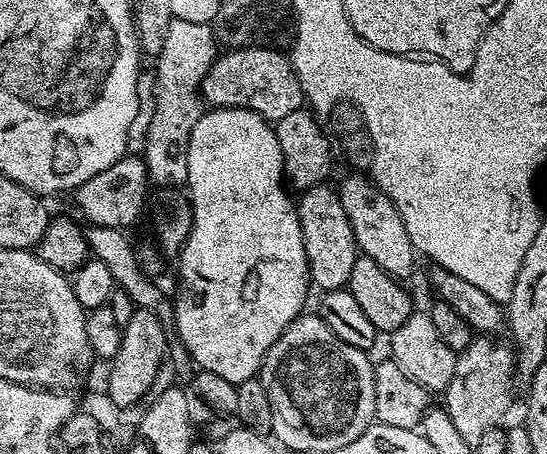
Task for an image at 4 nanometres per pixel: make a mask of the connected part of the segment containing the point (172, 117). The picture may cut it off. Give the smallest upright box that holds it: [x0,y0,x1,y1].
[141,20,217,187]

